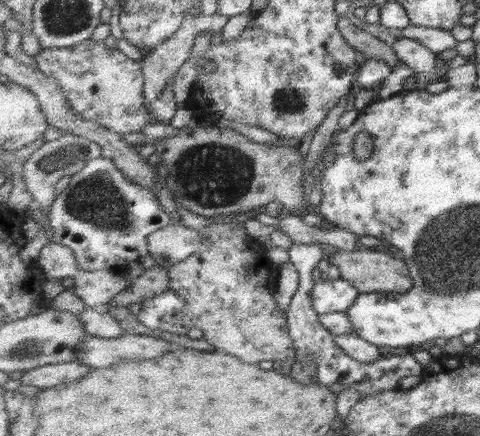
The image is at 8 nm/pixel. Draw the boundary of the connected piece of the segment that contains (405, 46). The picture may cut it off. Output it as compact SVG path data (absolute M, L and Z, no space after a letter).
M398 36L391 46L401 63L404 63L414 73L435 73L437 71L437 53L433 53L421 42Z

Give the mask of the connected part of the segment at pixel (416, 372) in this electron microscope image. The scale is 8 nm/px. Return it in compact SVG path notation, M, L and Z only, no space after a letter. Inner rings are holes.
M293 243L288 250L289 260L296 266L300 274L299 290L295 293L288 310L287 320L290 324L290 333L294 338L294 345L298 352L299 362L315 362L318 366L318 380L321 384L330 386L335 382L345 387L351 387L361 395L377 394L384 390L393 390L399 387L401 378L405 376L421 376L423 367L413 356L384 356L375 362L359 362L349 356L335 341L332 332L329 332L319 320L319 313L312 303L312 291L315 285L313 270L323 260L323 248L319 244Z

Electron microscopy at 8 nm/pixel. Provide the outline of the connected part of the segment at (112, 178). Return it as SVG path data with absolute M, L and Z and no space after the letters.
M103 156L91 159L82 171L72 176L72 181L51 204L49 224L53 228L53 243L67 246L76 256L79 268L89 272L112 270L126 273L143 262L149 254L148 236L171 224L169 214L161 208L157 195L129 180L113 160Z

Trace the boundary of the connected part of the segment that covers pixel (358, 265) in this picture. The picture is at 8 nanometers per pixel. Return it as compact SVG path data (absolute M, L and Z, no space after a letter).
M338 250L333 254L332 264L339 270L339 278L348 281L361 293L406 293L415 286L405 258L383 251Z

